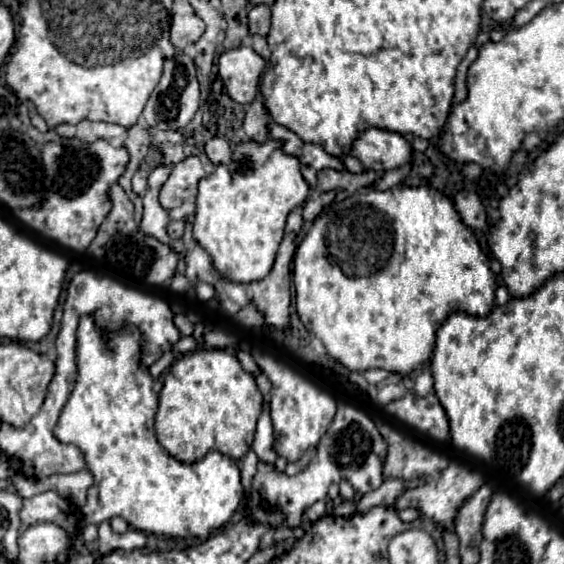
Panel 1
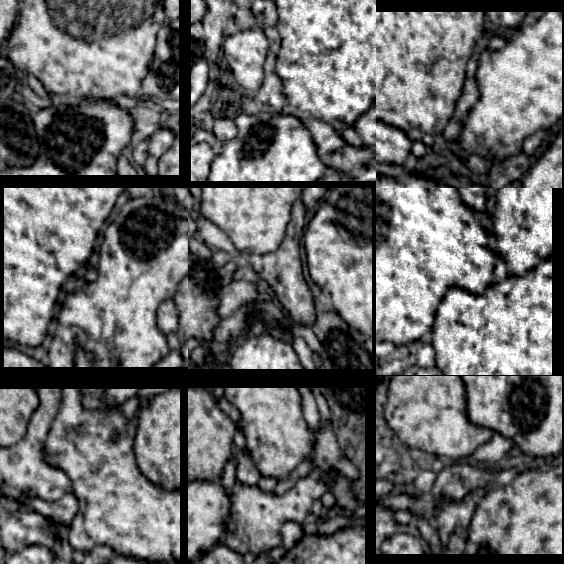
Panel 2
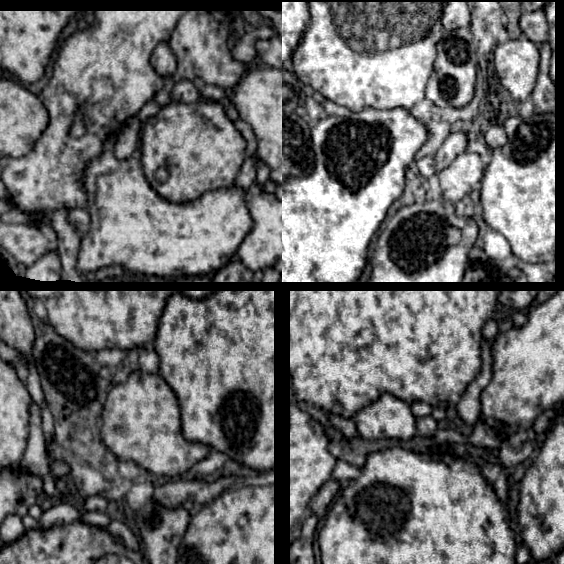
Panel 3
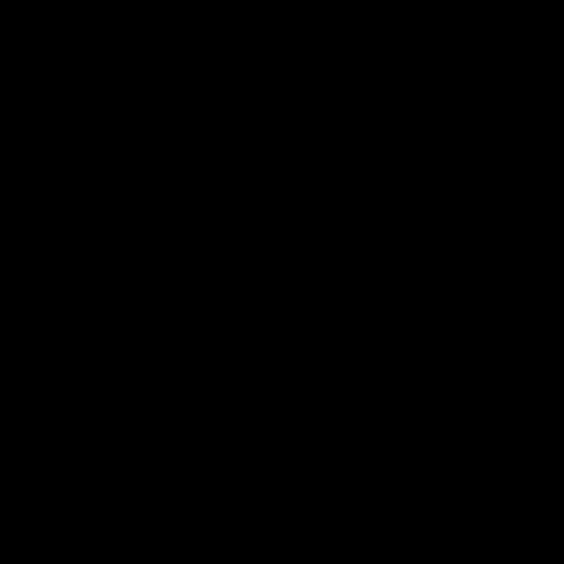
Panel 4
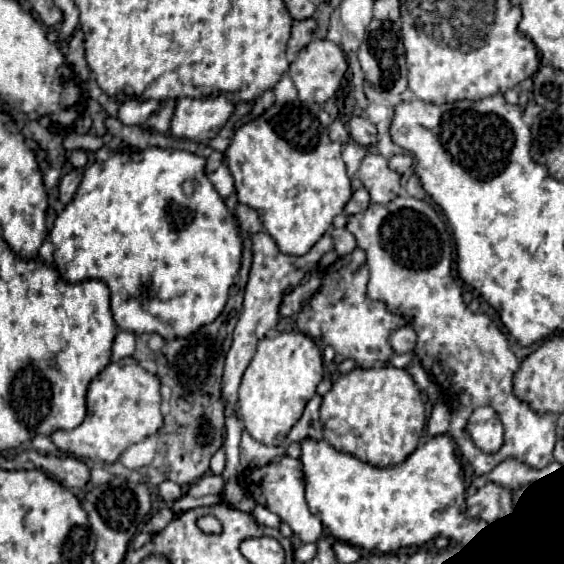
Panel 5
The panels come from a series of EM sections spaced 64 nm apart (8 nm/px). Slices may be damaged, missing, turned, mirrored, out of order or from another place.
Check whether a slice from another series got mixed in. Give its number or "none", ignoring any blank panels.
none

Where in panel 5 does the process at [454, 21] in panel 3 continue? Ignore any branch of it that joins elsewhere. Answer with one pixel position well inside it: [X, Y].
[386, 7]

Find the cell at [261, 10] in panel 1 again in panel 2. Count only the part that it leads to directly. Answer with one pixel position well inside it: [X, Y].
[265, 10]

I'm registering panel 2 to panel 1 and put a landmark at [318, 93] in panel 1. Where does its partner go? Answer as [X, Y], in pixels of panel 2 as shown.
[326, 76]

